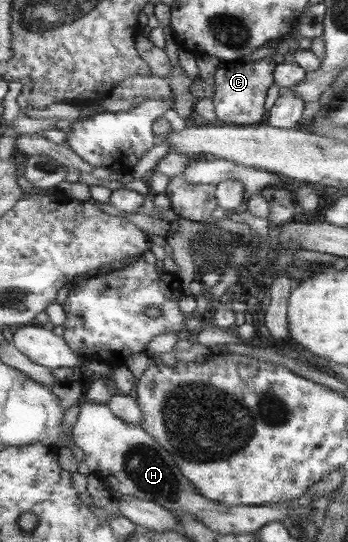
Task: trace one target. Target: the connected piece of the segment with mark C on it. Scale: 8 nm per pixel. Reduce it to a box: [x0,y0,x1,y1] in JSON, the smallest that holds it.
[213,57,277,126]

